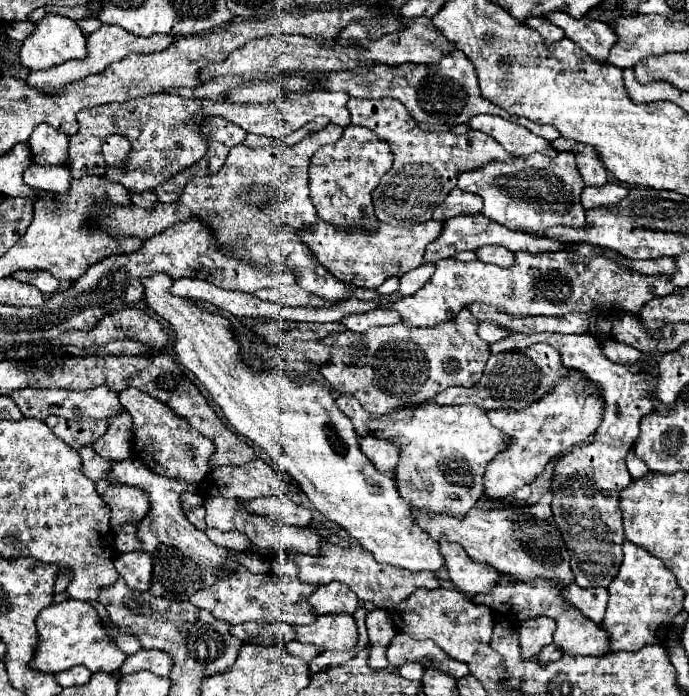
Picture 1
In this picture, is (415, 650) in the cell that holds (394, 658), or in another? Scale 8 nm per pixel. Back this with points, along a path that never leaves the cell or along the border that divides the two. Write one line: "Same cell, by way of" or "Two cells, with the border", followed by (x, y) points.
Same cell, by way of (399, 656), (410, 656)

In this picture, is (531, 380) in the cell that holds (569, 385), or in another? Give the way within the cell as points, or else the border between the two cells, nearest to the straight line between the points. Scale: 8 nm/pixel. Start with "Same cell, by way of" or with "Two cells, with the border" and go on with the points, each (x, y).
Two cells, with the border (486, 410), (498, 408), (524, 409), (551, 391), (555, 386), (556, 380), (559, 380), (560, 376), (568, 375), (570, 368)

